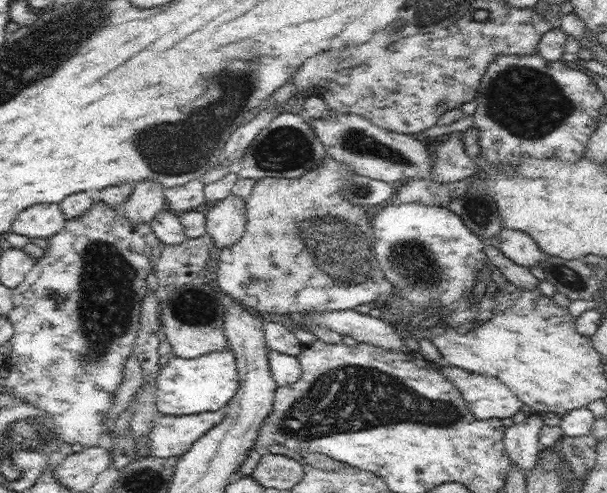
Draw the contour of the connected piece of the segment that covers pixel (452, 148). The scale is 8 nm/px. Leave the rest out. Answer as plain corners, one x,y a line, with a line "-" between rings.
452,132
447,140
439,142
433,155
431,177
428,179
446,183
473,177
476,163
468,157
463,134
464,132

